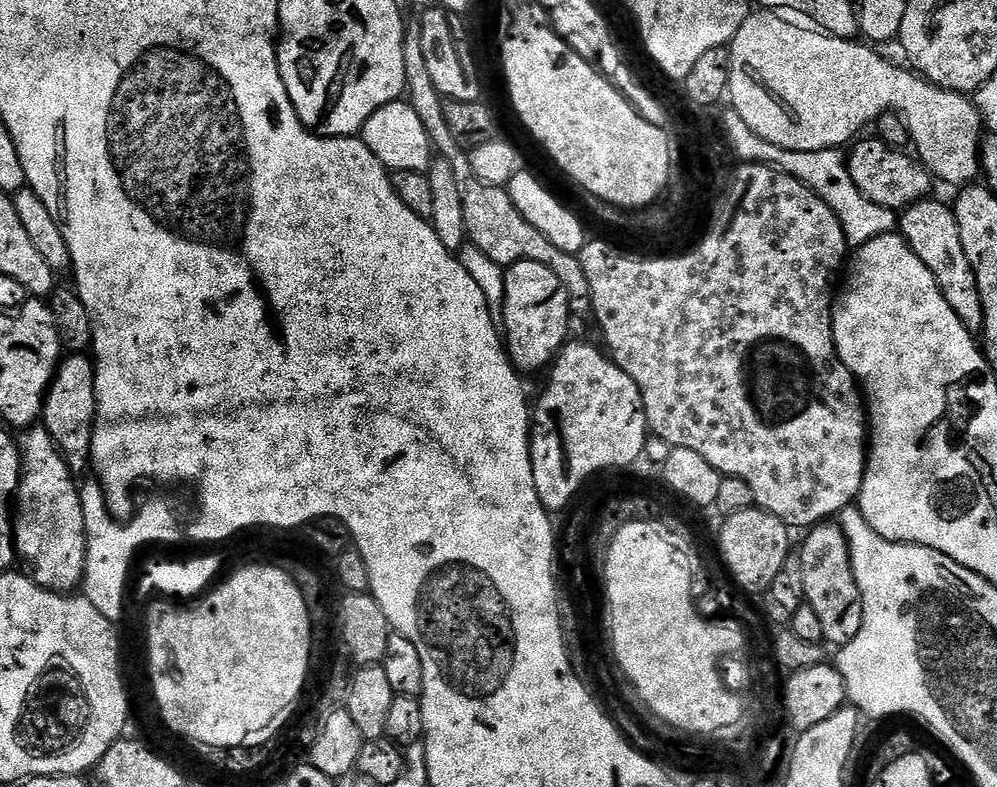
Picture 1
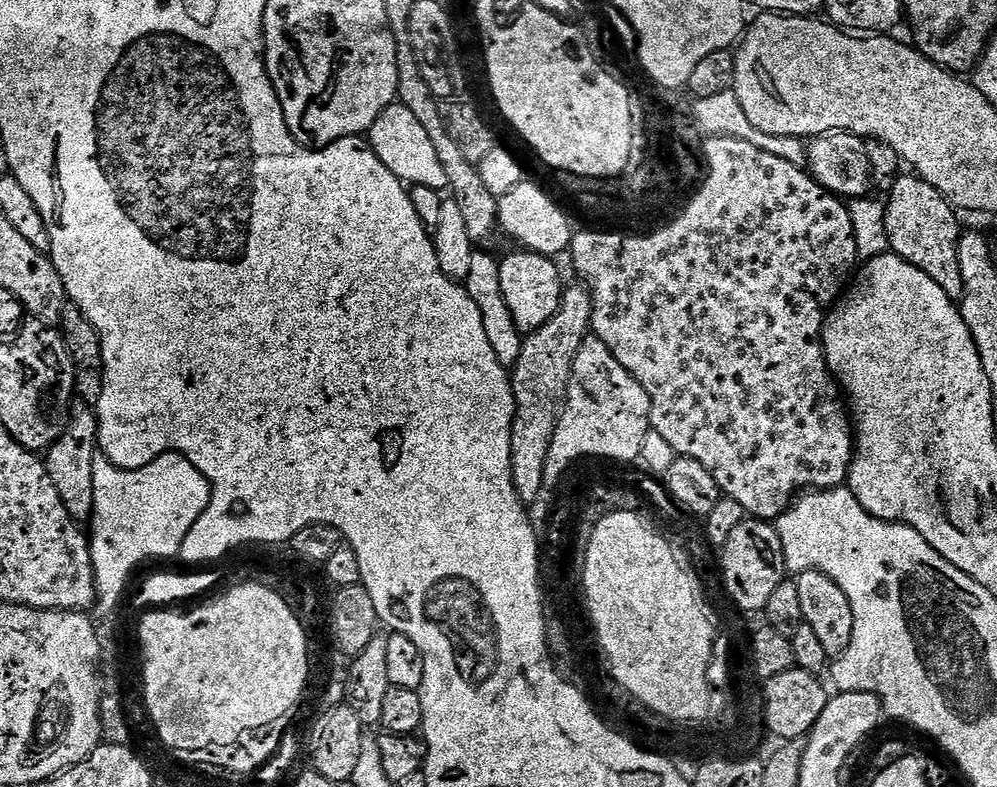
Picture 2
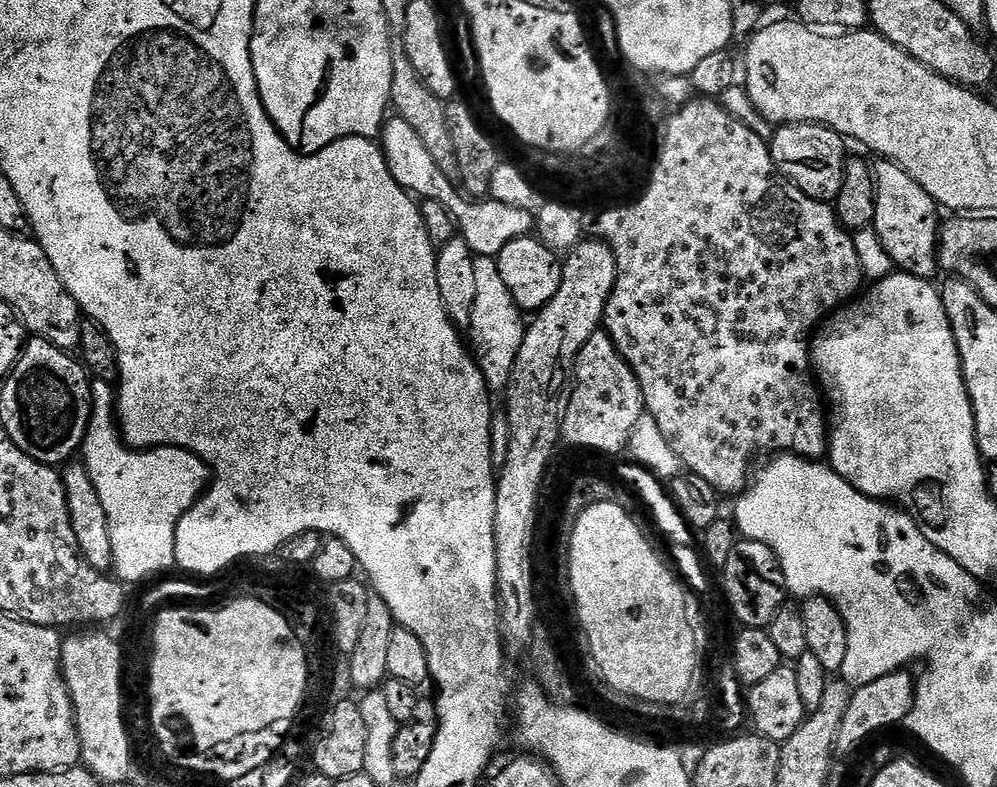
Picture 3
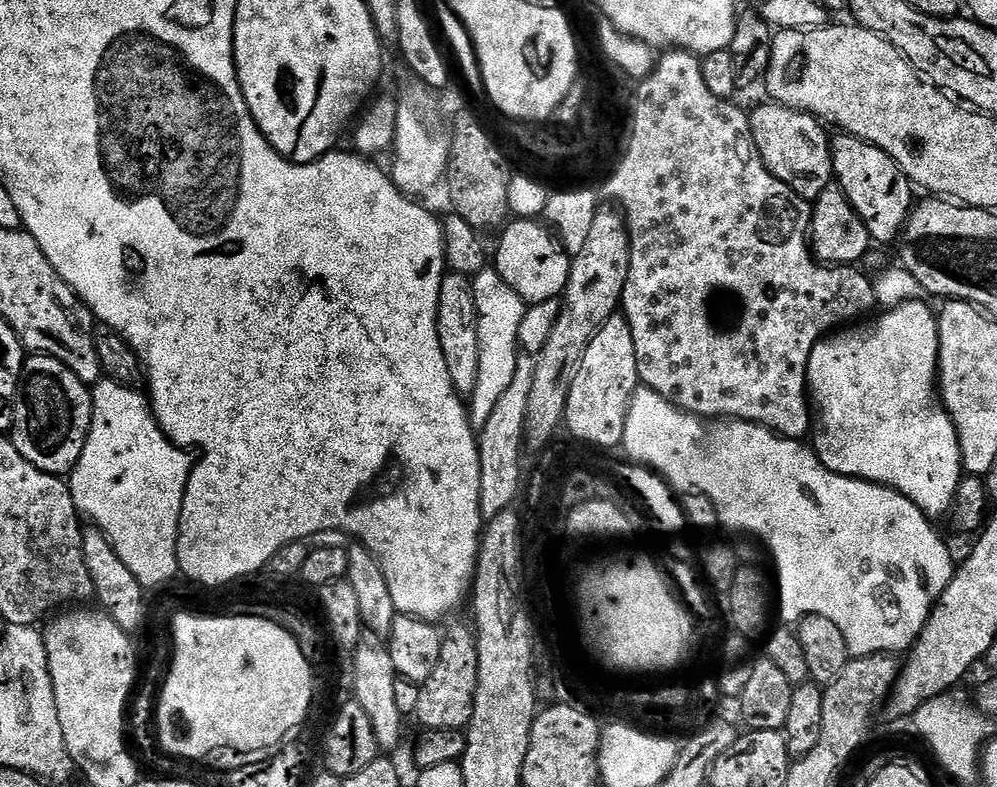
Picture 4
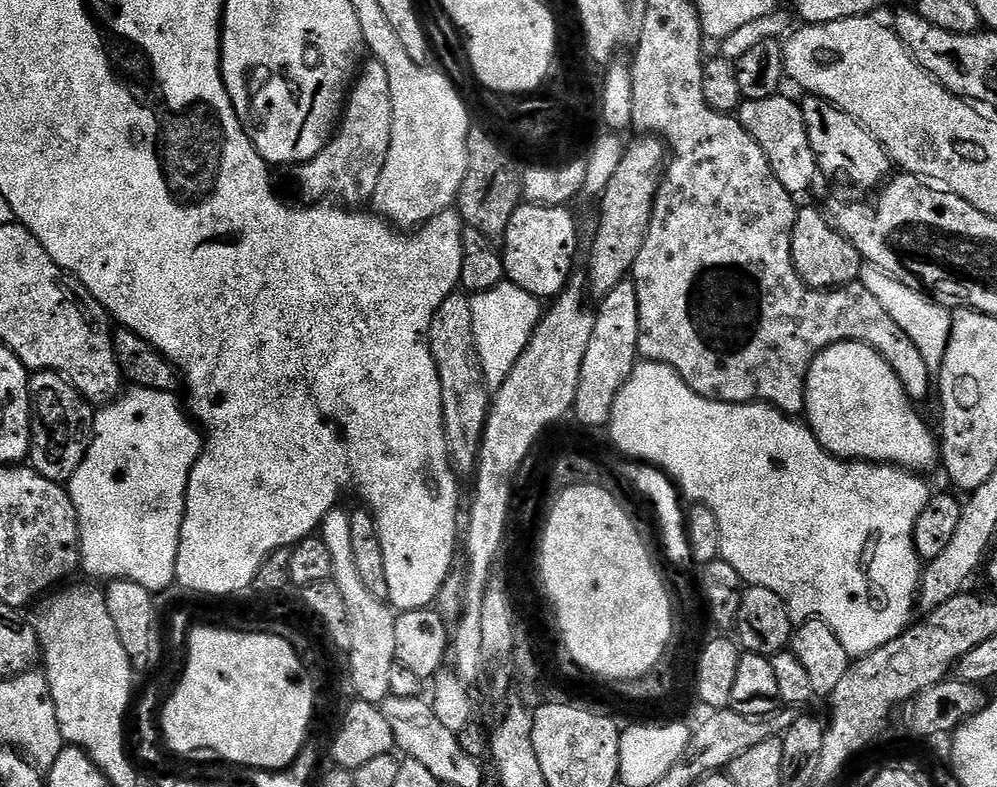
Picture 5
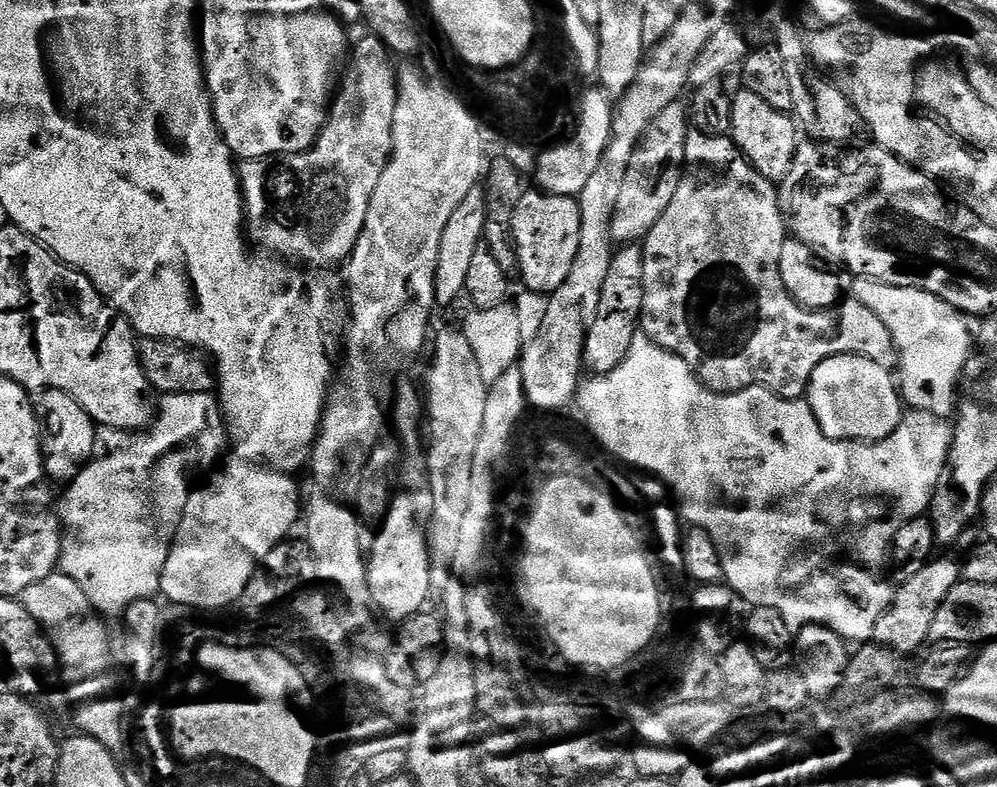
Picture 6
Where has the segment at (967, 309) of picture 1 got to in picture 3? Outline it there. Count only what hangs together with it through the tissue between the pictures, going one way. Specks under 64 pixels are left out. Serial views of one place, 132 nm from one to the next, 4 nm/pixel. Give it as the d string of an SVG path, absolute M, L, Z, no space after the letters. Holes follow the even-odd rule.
M877 159L874 164L876 181L876 213L871 227L876 229L882 247L890 254L893 265L901 272L909 272L929 282L941 271L938 249L942 227L941 209L934 198L891 160Z

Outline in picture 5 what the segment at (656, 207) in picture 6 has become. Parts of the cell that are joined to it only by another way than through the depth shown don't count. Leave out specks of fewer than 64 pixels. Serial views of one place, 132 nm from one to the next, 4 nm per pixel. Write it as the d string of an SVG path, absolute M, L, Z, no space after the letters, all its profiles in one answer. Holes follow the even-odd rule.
M640 138L636 145L624 153L614 178L599 197L600 221L596 224L596 237L592 240L592 253L588 256L586 284L597 297L610 295L623 280L629 279L634 262L642 250L642 242L652 221L656 196L666 173L666 145L659 138Z

